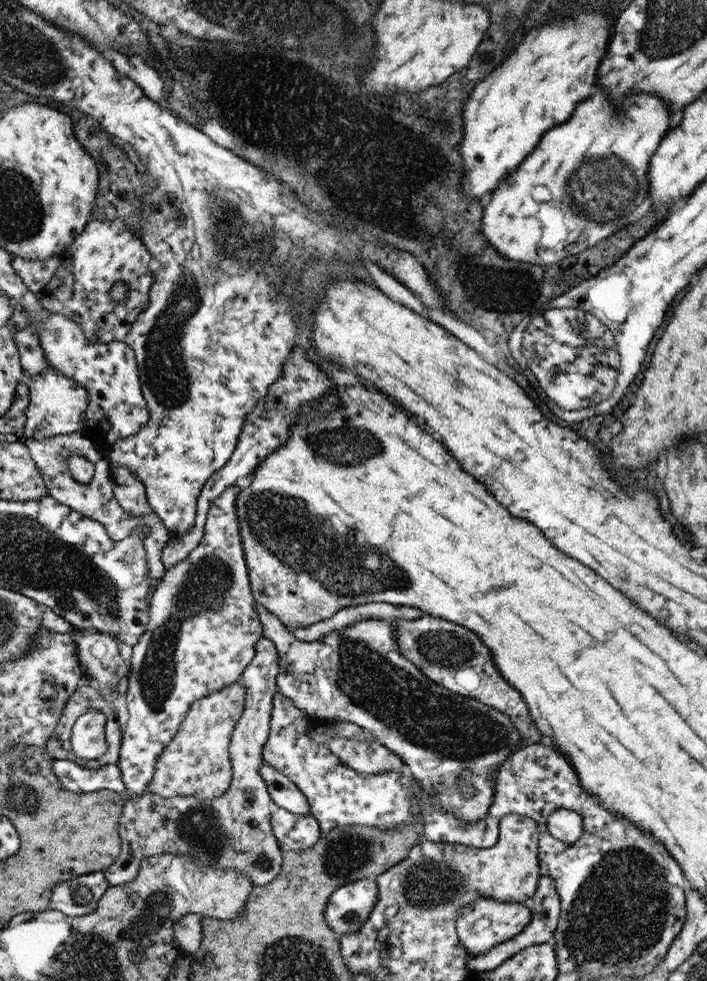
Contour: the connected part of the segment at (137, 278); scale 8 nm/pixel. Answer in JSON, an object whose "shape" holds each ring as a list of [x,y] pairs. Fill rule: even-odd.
{"shape":[[[96,218],[64,250],[60,270],[43,290],[43,300],[52,312],[77,321],[90,340],[100,344],[124,341],[133,322],[149,306],[148,292],[153,288],[155,279],[155,274],[150,270],[150,260],[152,253],[140,236],[130,231],[122,220],[102,222]],[[118,281],[124,281],[130,287],[128,298],[122,304],[110,300],[110,287]]]}

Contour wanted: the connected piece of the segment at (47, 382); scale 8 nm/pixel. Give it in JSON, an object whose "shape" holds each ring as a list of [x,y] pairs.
{"shape":[[[42,372],[32,379],[24,380],[30,386],[32,395],[26,416],[24,439],[44,439],[59,435],[70,435],[84,432],[86,417],[84,412],[88,408],[89,393],[80,382],[67,378],[60,373]]]}

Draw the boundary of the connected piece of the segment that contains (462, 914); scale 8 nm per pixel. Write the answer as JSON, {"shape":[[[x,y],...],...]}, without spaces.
{"shape":[[[478,897],[471,904],[458,910],[455,928],[455,941],[466,947],[466,958],[478,955],[499,945],[502,941],[520,934],[532,919],[532,910],[520,902],[499,902],[492,897]]]}

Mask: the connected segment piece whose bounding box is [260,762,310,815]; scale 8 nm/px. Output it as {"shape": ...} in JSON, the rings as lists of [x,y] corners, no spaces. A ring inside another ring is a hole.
{"shape":[[[262,762],[260,766],[260,775],[264,777],[266,787],[269,788],[273,806],[288,809],[299,815],[310,814],[308,797],[287,776],[266,762]]]}

